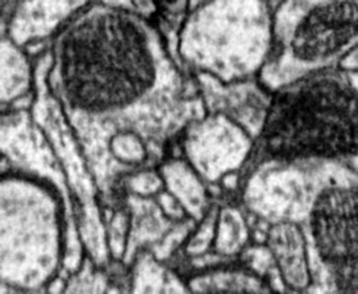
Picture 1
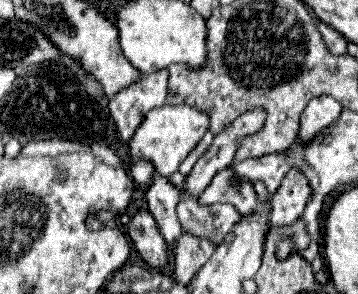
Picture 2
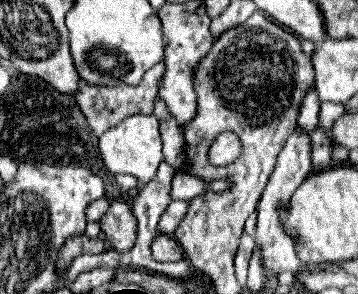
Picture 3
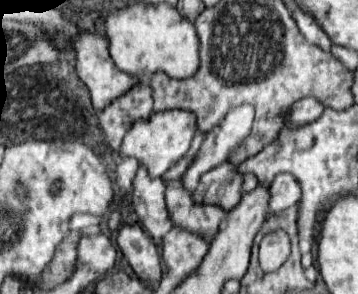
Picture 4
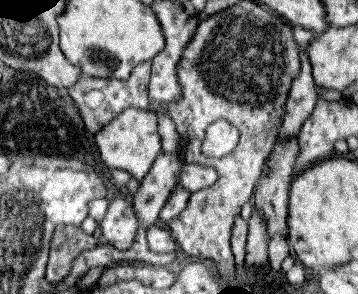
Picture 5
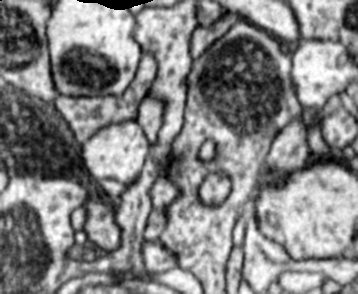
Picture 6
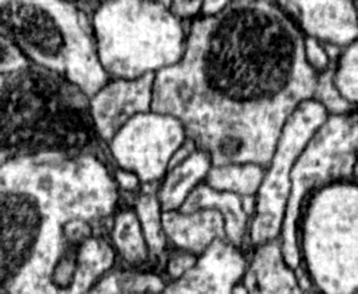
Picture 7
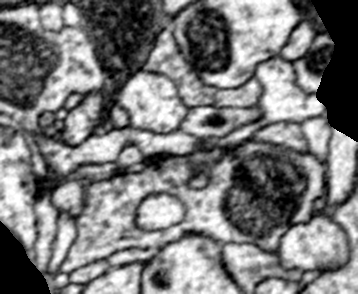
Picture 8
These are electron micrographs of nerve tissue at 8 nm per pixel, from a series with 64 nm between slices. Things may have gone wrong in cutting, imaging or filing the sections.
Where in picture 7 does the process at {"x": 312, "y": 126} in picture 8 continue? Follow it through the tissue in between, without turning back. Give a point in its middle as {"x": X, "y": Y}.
{"x": 213, "y": 4}

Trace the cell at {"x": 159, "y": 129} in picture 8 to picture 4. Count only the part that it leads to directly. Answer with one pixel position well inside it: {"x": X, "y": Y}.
{"x": 161, "y": 143}

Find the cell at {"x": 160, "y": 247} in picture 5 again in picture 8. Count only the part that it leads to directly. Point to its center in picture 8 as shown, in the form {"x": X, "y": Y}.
{"x": 69, "y": 196}

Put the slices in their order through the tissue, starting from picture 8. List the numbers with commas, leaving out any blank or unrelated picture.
8, 6, 3, 5, 1, 7, 2, 4

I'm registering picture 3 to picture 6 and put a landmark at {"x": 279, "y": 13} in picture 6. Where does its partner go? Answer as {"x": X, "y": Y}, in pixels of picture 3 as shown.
{"x": 295, "y": 11}

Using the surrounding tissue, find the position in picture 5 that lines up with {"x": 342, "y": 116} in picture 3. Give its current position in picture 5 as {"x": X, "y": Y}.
{"x": 333, "y": 103}

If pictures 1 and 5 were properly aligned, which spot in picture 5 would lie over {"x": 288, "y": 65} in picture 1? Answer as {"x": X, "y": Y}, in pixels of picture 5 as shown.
{"x": 59, "y": 62}

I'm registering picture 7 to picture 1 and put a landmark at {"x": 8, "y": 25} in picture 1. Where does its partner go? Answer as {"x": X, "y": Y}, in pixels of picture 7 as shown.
{"x": 349, "y": 25}

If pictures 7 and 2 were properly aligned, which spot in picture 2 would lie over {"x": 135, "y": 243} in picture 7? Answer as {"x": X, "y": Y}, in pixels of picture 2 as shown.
{"x": 149, "y": 238}

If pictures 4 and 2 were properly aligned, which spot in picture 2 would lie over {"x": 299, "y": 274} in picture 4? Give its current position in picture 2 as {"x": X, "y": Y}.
{"x": 313, "y": 271}

